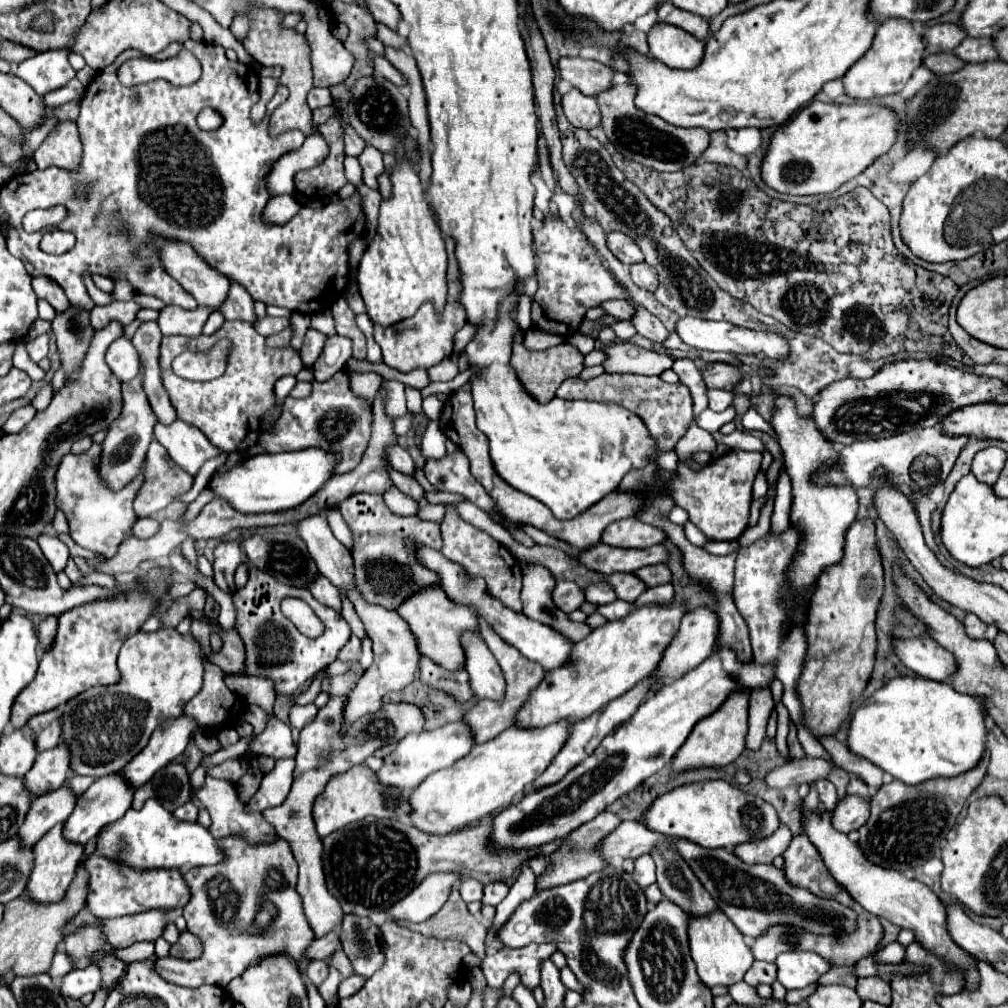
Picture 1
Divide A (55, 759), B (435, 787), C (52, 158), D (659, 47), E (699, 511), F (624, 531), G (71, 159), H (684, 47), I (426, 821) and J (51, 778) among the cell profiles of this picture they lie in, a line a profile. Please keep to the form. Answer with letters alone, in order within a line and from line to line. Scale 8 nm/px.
A J
B I
C G
D H
E
F

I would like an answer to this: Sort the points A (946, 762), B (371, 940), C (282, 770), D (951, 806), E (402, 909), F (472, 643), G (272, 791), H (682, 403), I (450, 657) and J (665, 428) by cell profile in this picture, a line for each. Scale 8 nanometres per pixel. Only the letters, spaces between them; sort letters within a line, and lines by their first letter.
A
B
C G
D
E
F
H J
I

